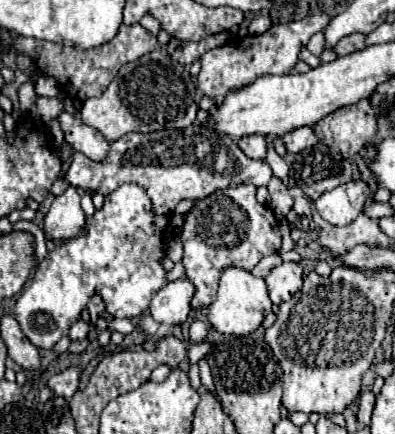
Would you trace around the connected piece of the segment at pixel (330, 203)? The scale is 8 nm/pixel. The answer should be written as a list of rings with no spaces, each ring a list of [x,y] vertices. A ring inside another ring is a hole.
[[[348,181],[332,191],[322,193],[314,207],[332,225],[348,225],[356,215],[362,213],[362,207],[368,199],[368,185],[364,181]]]

